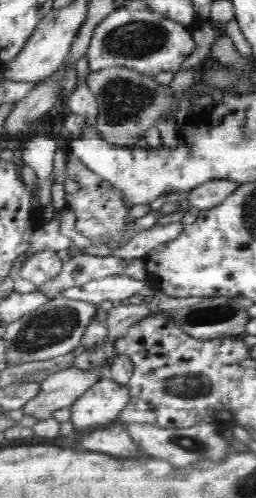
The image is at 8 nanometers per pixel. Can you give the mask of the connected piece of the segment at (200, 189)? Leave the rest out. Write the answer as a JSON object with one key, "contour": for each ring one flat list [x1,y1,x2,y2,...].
{"contour":[[206,182,195,187,187,196,190,211,199,213,208,211,222,204,234,191,236,185,232,182]]}

